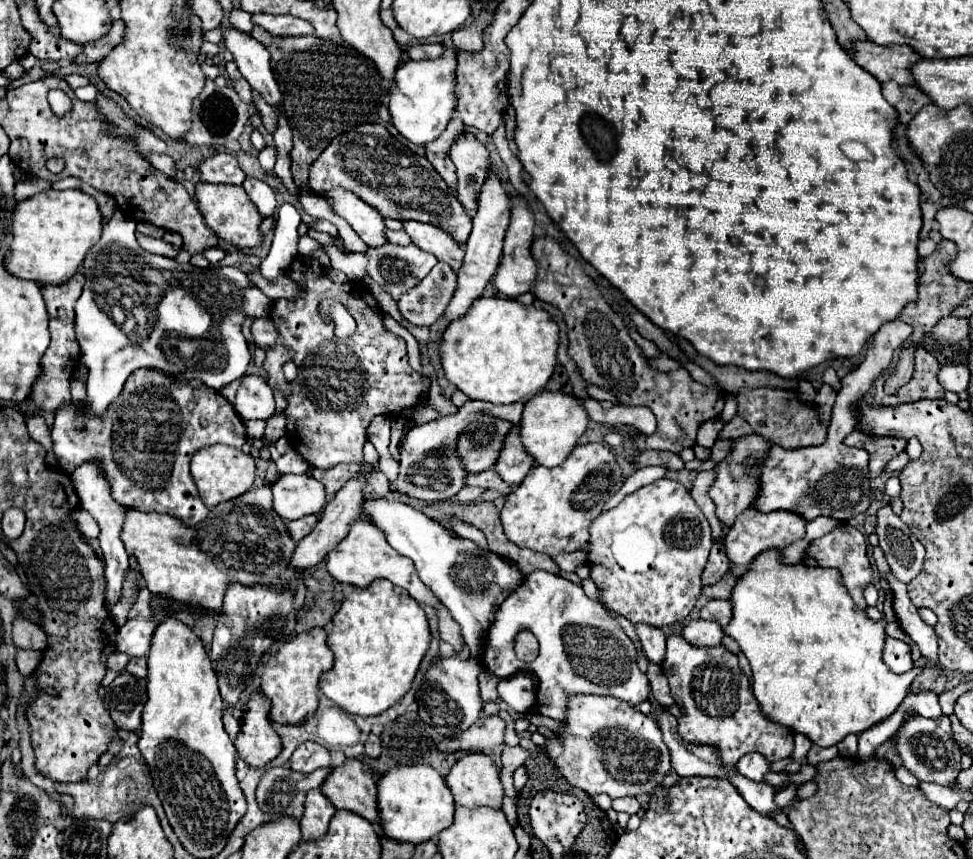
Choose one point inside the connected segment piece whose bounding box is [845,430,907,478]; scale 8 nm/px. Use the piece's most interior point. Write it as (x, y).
(881, 450)

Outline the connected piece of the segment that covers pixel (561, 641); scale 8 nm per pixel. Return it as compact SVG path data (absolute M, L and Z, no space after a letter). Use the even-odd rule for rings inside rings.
M537 570L525 576L523 584L499 606L491 624L481 664L495 676L507 678L525 672L537 686L537 710L553 720L565 720L565 708L573 694L613 696L639 708L649 700L651 686L637 666L637 650L623 628L607 614L607 610L585 596L583 588L549 572ZM529 628L539 640L539 656L533 662L519 662L513 652L517 630Z

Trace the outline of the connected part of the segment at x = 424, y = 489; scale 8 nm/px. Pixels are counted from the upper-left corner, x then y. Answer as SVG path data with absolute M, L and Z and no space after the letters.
M469 400L459 408L459 412L455 416L441 416L433 422L411 428L401 442L399 478L397 478L397 484L391 484L391 490L401 490L413 498L421 498L427 502L451 500L463 488L465 476L467 476L465 466L461 466L461 458L457 458L457 438L459 438L461 430L465 430L465 426L469 426L481 414L493 414L493 416L501 416L505 420L519 422L519 418L523 414L523 404L525 402L513 402L513 404L505 406L505 404Z

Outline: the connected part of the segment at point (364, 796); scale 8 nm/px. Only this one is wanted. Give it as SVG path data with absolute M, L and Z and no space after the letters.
M345 760L343 766L333 768L321 792L339 810L355 812L369 822L381 822L377 810L377 782L373 768L363 760Z

